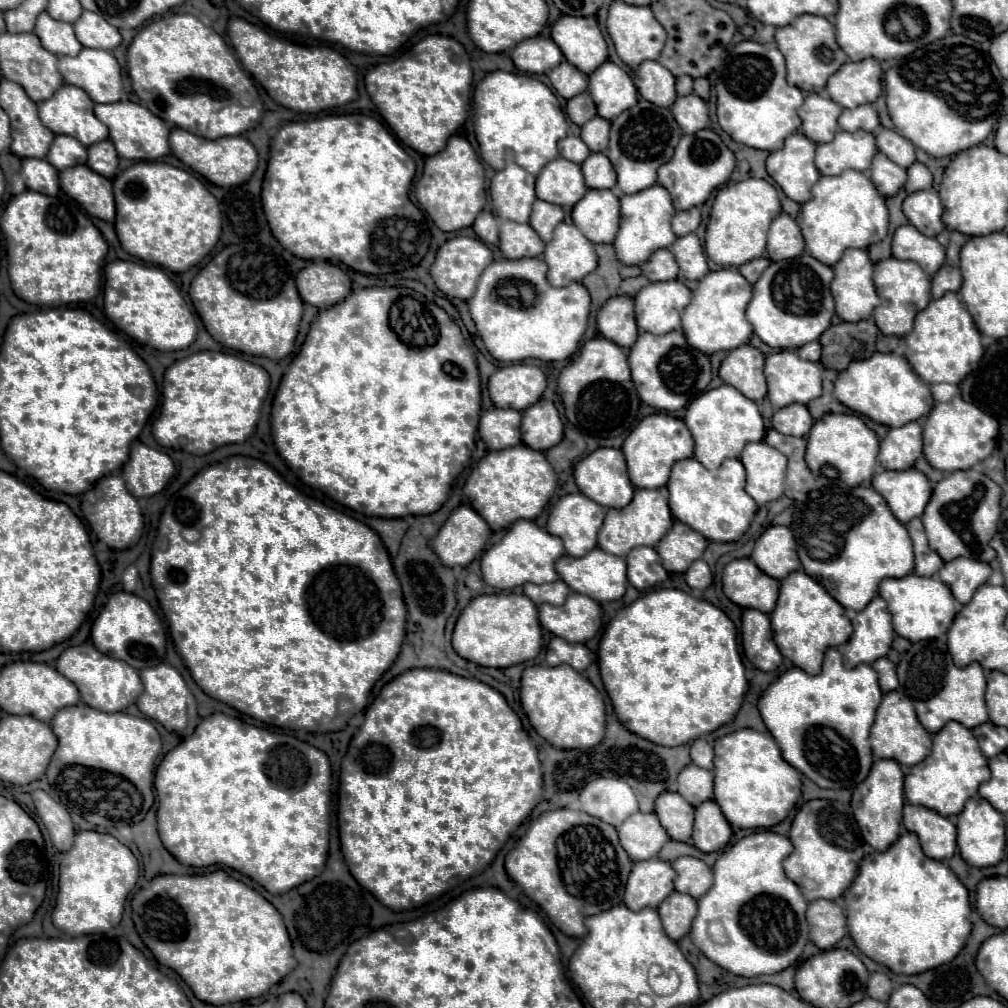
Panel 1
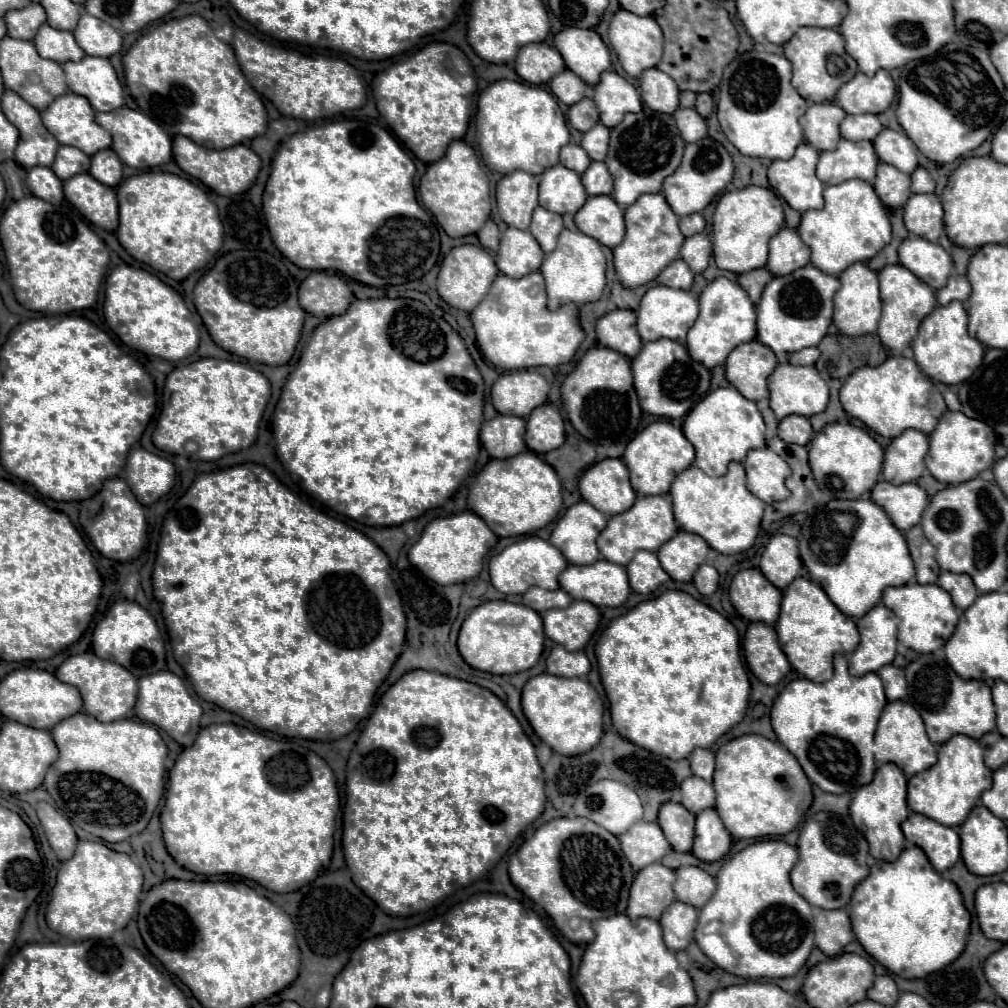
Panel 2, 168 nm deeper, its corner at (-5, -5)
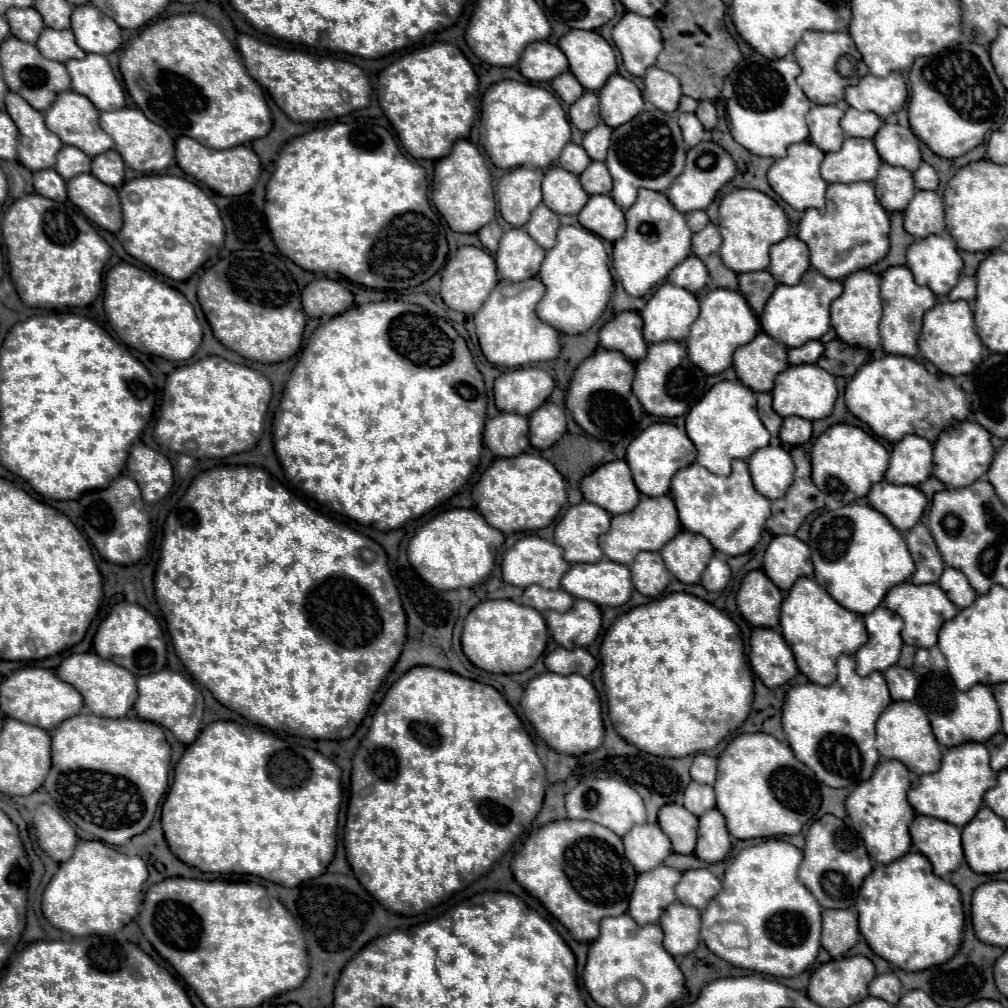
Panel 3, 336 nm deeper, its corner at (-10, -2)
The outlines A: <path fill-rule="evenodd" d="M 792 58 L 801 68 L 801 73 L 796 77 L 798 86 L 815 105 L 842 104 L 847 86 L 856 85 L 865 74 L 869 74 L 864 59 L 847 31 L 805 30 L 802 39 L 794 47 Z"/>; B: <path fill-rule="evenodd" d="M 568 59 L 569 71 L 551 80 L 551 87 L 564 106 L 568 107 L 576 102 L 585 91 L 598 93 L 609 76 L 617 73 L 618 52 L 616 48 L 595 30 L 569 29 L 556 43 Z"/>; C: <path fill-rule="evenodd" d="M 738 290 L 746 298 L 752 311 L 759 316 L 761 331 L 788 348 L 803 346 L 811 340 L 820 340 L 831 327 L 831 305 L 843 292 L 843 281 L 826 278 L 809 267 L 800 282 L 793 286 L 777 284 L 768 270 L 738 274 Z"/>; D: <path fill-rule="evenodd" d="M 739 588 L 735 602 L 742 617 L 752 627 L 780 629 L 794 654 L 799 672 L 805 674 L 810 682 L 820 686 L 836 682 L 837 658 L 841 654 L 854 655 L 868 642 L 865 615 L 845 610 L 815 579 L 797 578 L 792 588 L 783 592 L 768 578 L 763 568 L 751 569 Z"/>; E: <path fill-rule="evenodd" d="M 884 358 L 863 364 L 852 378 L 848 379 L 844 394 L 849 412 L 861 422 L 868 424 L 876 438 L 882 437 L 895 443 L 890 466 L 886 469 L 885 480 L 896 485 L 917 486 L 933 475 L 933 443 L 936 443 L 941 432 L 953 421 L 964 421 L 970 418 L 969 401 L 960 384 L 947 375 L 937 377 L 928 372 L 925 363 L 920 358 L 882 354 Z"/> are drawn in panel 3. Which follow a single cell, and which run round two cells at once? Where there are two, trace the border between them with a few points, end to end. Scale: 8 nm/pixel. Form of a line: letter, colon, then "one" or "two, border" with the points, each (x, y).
A: one
B: two, border (569, 71), (575, 75), (575, 78), (585, 90)
C: two, border (777, 284), (765, 302), (759, 317)
D: two, border (784, 592), (780, 603), (780, 628)
E: two, border (896, 442), (908, 433), (920, 435), (933, 442)

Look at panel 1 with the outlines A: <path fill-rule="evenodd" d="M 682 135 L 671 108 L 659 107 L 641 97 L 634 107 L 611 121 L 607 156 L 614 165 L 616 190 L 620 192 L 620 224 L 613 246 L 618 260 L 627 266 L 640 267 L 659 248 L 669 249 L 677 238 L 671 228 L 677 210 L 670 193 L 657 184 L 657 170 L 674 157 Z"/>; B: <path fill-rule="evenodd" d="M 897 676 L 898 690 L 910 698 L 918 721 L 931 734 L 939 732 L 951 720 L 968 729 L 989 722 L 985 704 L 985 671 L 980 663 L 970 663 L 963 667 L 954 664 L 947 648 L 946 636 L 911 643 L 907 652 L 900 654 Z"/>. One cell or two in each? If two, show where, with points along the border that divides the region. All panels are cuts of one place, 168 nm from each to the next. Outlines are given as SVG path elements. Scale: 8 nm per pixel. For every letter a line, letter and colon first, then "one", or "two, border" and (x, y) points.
A: two, border (656, 184), (653, 183), (633, 194), (620, 194)
B: one

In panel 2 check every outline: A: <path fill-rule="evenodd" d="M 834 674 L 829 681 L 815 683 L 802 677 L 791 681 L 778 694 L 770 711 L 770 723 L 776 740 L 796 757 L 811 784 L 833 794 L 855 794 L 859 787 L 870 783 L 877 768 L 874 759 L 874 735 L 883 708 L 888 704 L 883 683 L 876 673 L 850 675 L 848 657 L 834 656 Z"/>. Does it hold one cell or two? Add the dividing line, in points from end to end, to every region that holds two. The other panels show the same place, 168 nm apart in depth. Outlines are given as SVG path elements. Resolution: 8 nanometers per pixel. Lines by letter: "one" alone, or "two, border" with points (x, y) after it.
A: one

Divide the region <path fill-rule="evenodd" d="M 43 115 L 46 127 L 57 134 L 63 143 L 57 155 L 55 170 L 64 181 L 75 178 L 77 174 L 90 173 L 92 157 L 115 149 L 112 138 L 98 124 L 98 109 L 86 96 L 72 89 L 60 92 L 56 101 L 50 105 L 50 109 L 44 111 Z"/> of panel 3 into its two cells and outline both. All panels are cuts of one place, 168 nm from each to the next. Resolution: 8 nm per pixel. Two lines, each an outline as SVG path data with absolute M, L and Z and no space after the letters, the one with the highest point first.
M72 89L60 92L56 101L50 105L50 109L44 111L43 115L46 127L59 136L63 145L76 146L90 157L115 149L112 138L98 124L98 109L86 96Z
M63 145L57 155L55 170L64 181L75 178L77 174L90 173L92 157L76 146Z

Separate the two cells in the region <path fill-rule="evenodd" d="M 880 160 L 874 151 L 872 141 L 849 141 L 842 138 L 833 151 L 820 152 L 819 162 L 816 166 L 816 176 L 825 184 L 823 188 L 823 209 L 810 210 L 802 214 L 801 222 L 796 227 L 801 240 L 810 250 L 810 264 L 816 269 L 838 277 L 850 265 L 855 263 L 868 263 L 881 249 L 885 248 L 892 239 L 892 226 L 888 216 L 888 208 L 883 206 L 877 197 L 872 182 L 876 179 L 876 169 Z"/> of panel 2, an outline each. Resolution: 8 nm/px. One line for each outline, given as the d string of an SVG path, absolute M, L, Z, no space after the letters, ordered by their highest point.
M842 138L833 151L820 152L816 176L827 185L839 185L850 179L860 179L872 184L880 160L872 141L849 141Z
M850 179L839 183L839 185L827 185L823 188L823 197L823 209L803 213L796 230L804 244L808 245L810 264L826 275L838 277L850 265L867 264L881 249L885 248L892 239L892 226L888 216L888 208L883 206L872 184L867 183L867 181Z

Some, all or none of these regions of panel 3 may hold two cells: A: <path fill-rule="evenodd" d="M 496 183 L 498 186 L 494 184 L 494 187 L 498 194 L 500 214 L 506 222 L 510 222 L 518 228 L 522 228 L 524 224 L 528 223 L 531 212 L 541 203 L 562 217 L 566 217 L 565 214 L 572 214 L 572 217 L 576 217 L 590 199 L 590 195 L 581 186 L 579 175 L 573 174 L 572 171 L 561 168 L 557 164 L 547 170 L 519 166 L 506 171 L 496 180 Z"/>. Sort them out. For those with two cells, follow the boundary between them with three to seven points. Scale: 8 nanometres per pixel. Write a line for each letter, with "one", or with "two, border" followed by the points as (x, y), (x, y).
A: two, border (545, 170), (540, 185), (543, 202)

